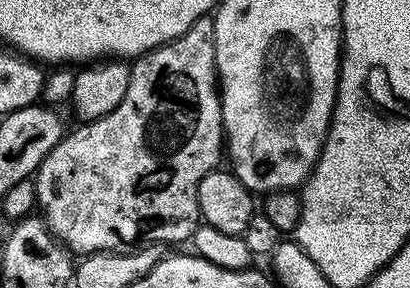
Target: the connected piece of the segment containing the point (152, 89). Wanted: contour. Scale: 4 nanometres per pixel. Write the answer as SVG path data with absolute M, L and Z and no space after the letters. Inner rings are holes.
M214 16L199 17L191 29L175 41L134 58L125 99L121 99L109 115L78 127L80 129L72 133L70 130L59 140L57 147L53 147L39 165L34 181L35 197L43 204L42 216L47 223L55 223L51 232L69 246L72 254L132 252L140 248L137 235L121 227L123 221L129 221L133 205L151 199L153 191L197 191L201 179L220 168L219 156L222 158L225 153L225 134L223 102L215 67ZM91 225L111 225L111 231L119 233L115 237L105 233L103 237L101 229L97 229L97 233L93 229L91 233L91 229L87 229Z

